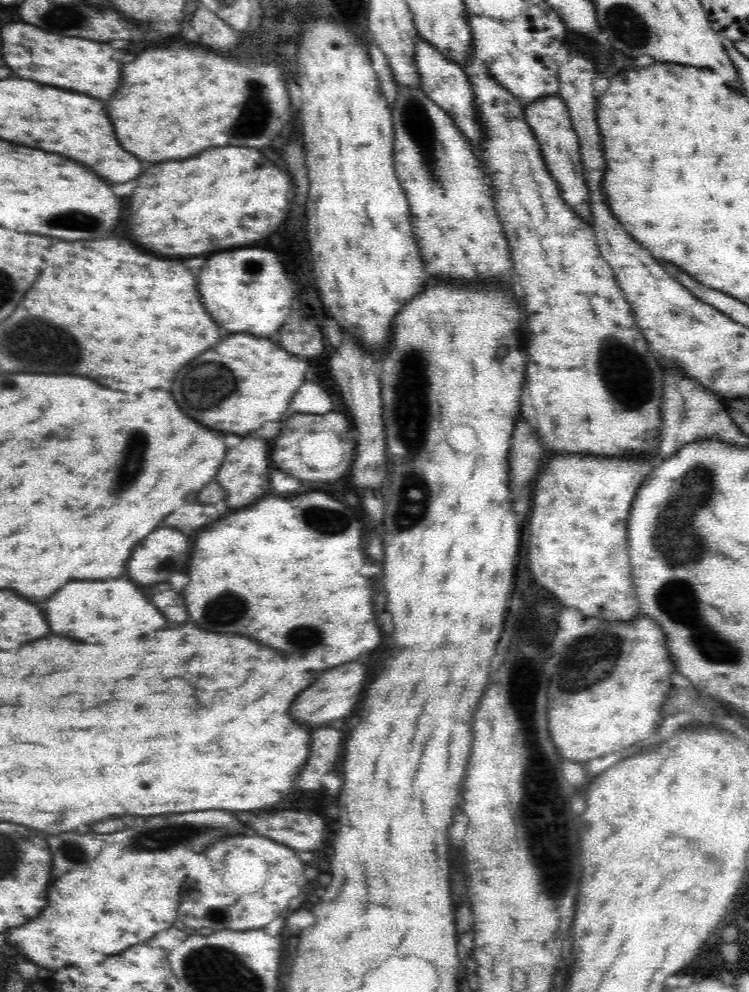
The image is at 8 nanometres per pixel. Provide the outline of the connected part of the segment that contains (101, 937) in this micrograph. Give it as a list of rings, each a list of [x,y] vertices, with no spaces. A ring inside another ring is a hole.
[[[88,834],[88,836],[96,836],[94,840],[90,838],[88,840],[88,848],[90,848],[90,856],[86,862],[70,862],[62,852],[60,852],[60,844],[50,844],[52,852],[54,852],[54,870],[52,870],[52,886],[50,886],[50,892],[48,892],[48,906],[46,910],[42,910],[42,914],[24,924],[24,926],[16,926],[9,930],[9,935],[6,933],[6,944],[14,947],[18,950],[18,956],[26,958],[29,962],[35,963],[42,968],[43,974],[49,973],[50,970],[55,971],[62,967],[67,967],[68,964],[78,964],[80,960],[84,960],[84,948],[92,950],[92,952],[100,952],[104,956],[120,954],[122,951],[128,950],[131,946],[140,945],[140,942],[146,942],[150,940],[155,934],[161,933],[162,930],[169,929],[176,920],[176,912],[178,912],[178,906],[180,906],[180,886],[184,882],[184,876],[186,876],[186,864],[184,864],[184,858],[186,858],[186,852],[194,852],[190,846],[176,846],[176,848],[170,848],[170,850],[136,850],[136,848],[120,848],[118,842],[102,842],[98,838],[98,834]]]

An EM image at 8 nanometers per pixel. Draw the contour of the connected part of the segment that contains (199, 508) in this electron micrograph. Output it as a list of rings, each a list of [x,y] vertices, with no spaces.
[[[196,501],[196,504],[188,502],[186,506],[178,508],[170,516],[166,516],[164,524],[166,524],[166,527],[188,532],[190,528],[194,530],[194,528],[208,526],[210,522],[214,522],[218,518],[220,518],[220,512],[218,512],[217,506]]]

